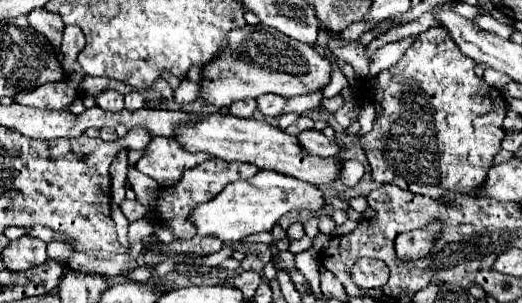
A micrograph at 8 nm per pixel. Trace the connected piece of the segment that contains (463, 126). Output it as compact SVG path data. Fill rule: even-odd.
M428 28L416 36L402 58L402 64L382 70L374 78L374 88L360 88L360 102L370 102L382 110L382 114L374 118L374 128L362 136L362 148L376 182L396 184L402 190L434 198L440 198L446 190L472 194L478 186L482 186L486 172L492 166L492 158L500 152L500 142L504 138L502 120L506 116L506 100L502 98L500 90L476 76L474 66L476 62L460 52L448 30ZM406 68L406 78L394 80L396 74L404 76Z

